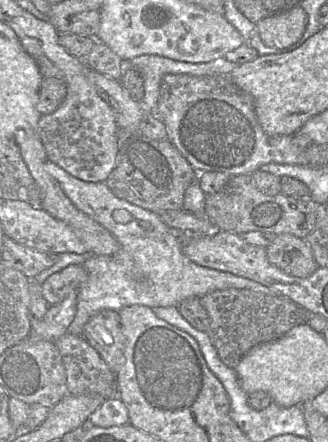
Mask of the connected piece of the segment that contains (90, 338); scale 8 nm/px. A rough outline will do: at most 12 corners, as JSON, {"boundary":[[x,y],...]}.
{"boundary":[[102,310],[81,336],[116,375],[125,363],[118,312]]}

